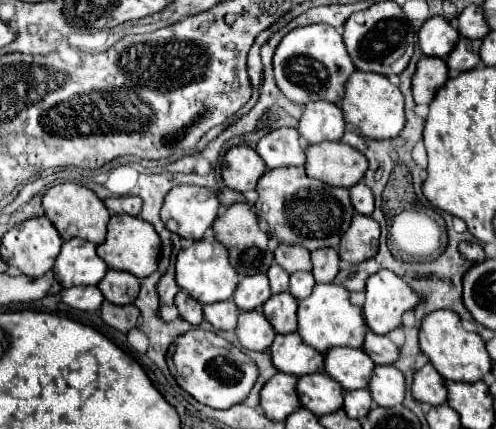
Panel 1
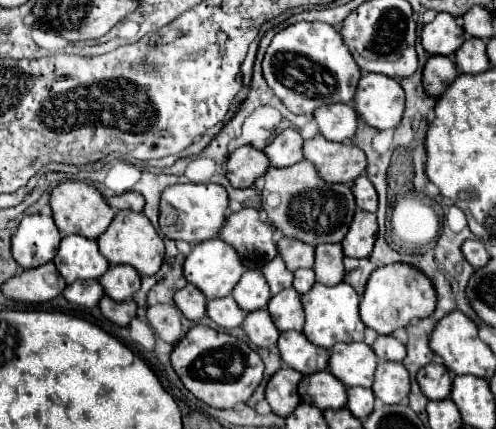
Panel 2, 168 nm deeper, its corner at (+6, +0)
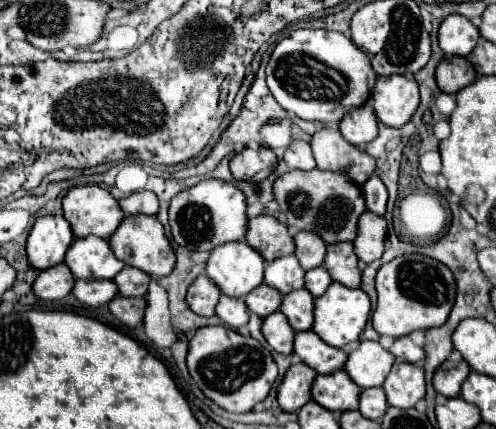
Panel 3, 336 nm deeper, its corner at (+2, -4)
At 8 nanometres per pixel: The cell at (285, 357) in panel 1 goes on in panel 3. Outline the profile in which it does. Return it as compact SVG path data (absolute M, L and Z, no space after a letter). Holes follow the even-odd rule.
M314 331L296 333L294 353L300 355L300 359L308 367L312 367L316 373L322 373L322 375L338 371L346 363L346 353L326 345Z

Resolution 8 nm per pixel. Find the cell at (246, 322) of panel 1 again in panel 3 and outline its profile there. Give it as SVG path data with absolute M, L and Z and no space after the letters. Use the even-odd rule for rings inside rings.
M274 311L272 315L268 315L262 323L262 333L268 341L268 345L278 351L278 353L284 353L284 355L290 355L292 353L292 343L294 343L294 329L290 327L288 319L280 313L280 311Z

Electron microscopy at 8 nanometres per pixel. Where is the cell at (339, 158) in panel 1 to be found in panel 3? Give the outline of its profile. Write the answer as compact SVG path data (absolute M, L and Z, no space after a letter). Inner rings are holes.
M338 129L316 131L310 145L314 151L316 167L322 171L342 171L350 175L358 187L362 187L364 181L374 175L376 161L368 153L358 151L354 145L350 145Z

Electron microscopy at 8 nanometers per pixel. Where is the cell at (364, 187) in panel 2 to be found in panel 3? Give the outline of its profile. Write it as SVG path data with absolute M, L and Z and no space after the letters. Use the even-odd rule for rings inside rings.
M372 175L362 185L362 191L364 191L364 199L366 199L366 209L376 215L384 215L386 201L388 201L388 191L386 191L384 183L376 175Z

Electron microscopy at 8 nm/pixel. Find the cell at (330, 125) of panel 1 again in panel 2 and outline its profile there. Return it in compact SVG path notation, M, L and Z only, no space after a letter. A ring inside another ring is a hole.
M334 103L314 111L320 133L330 141L350 141L356 135L360 117L352 105Z

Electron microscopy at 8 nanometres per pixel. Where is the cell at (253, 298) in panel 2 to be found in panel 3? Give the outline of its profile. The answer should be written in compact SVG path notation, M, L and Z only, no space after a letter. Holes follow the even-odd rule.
M262 283L254 291L250 291L250 295L246 295L244 301L252 313L266 317L266 315L278 311L282 295L274 287L268 287L266 283Z

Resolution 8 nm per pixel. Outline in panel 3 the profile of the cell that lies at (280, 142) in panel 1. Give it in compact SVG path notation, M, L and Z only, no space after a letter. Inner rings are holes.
M292 141L286 147L284 161L286 161L288 169L306 169L308 171L308 169L316 167L310 143L306 143L306 141Z

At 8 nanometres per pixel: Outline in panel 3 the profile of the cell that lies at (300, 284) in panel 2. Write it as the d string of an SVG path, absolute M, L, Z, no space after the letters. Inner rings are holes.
M318 267L318 269L310 269L306 271L306 283L304 283L304 289L308 289L314 297L320 297L328 285L332 283L328 271L324 267Z

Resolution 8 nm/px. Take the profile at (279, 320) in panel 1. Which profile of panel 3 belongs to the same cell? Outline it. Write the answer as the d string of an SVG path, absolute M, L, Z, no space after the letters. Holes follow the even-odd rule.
M306 289L292 291L282 299L280 311L286 315L294 331L308 331L314 323L314 297Z

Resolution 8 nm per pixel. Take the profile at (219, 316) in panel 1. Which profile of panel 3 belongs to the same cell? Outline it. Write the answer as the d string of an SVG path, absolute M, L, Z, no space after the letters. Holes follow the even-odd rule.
M222 295L218 305L216 305L216 315L230 327L230 329L242 329L244 325L248 325L248 317L250 311L244 303L244 299L236 299L236 297L226 297Z

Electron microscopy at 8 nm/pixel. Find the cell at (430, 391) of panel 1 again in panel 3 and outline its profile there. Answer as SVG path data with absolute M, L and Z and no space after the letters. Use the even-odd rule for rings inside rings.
M446 361L434 373L434 389L444 397L456 397L468 373L470 373L470 367L466 361L458 361L458 363Z

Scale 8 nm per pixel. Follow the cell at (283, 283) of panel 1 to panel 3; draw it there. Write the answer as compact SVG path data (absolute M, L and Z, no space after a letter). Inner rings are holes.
M294 255L274 259L264 269L264 283L278 289L282 295L304 287L304 269Z

